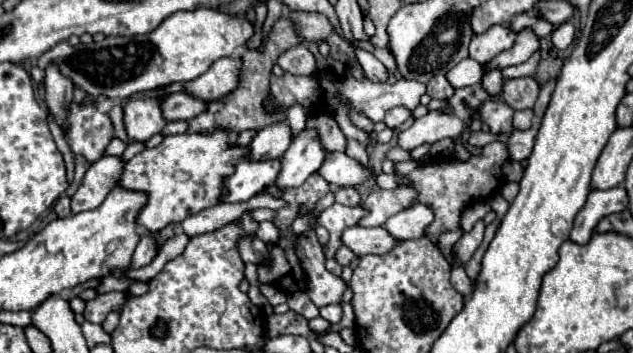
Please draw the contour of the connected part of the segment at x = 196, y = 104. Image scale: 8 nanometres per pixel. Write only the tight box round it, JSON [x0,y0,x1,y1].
[161,93,209,121]

